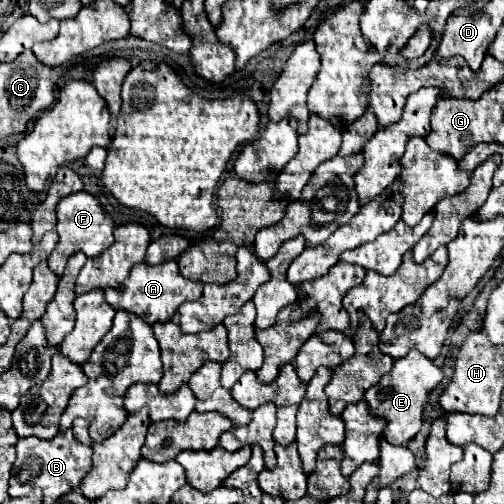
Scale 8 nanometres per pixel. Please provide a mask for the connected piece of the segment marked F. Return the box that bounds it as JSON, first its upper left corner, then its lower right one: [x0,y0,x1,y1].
[48,192,114,276]

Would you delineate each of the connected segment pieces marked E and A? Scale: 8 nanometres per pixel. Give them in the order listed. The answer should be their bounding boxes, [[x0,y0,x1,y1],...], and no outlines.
[[364,350,444,446],[104,260,204,324]]

